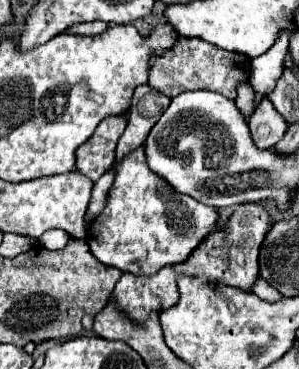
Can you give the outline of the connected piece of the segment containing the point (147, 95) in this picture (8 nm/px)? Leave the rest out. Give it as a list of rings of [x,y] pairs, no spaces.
[[[139,86],[133,94],[131,110],[127,114],[127,128],[117,144],[117,160],[135,150],[145,142],[153,124],[161,118],[165,108],[171,104],[171,98],[153,90],[151,86]]]

